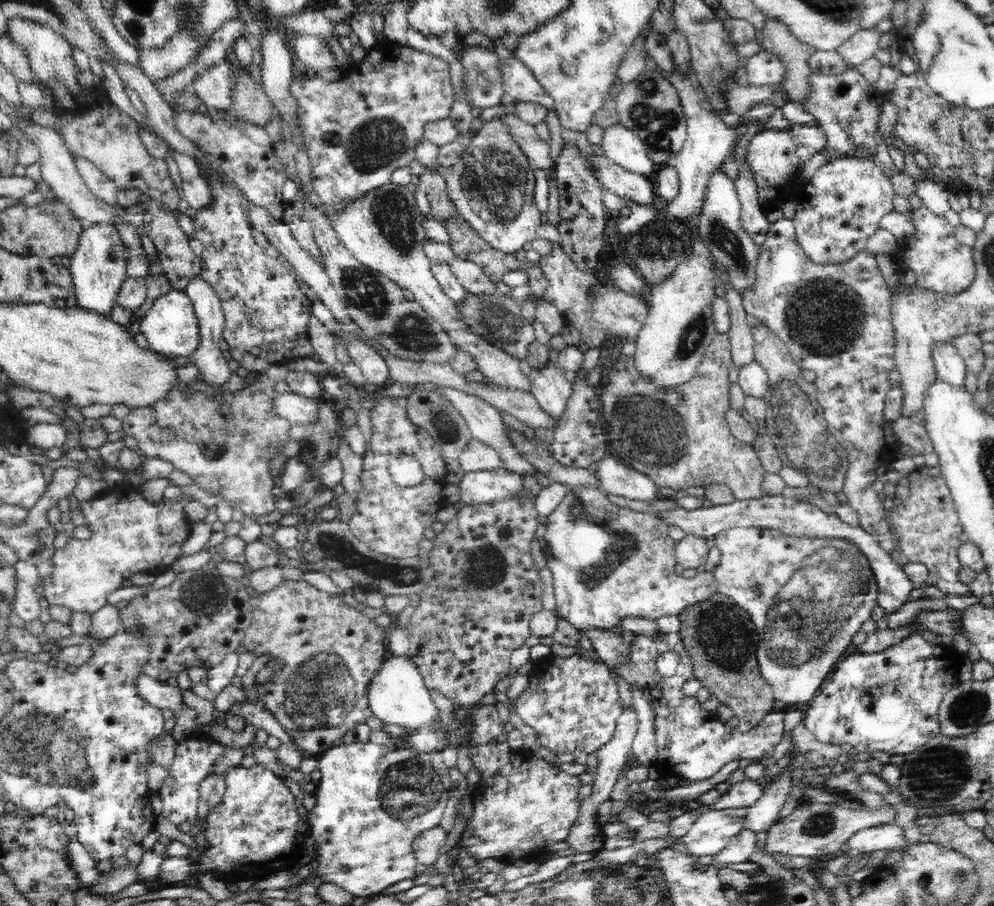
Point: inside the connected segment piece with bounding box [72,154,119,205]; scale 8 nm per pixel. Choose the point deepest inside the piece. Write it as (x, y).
(103, 188)

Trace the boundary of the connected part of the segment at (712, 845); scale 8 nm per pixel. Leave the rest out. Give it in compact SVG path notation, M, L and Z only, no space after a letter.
M726 808L726 810L708 810L699 814L692 827L682 836L681 841L688 848L688 855L694 859L702 856L716 856L730 844L732 836L744 829L749 808Z

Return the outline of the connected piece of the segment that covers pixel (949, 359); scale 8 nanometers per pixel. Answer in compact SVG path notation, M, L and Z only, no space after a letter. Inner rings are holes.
M939 343L932 349L937 378L945 384L964 386L967 367L952 343Z

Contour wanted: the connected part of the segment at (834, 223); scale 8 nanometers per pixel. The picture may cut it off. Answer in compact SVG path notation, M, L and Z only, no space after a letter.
M840 157L821 166L815 175L804 184L803 197L797 202L797 209L792 218L796 229L796 243L808 259L820 264L838 264L850 260L863 251L868 239L879 229L882 217L894 211L894 186L880 161L858 157Z

